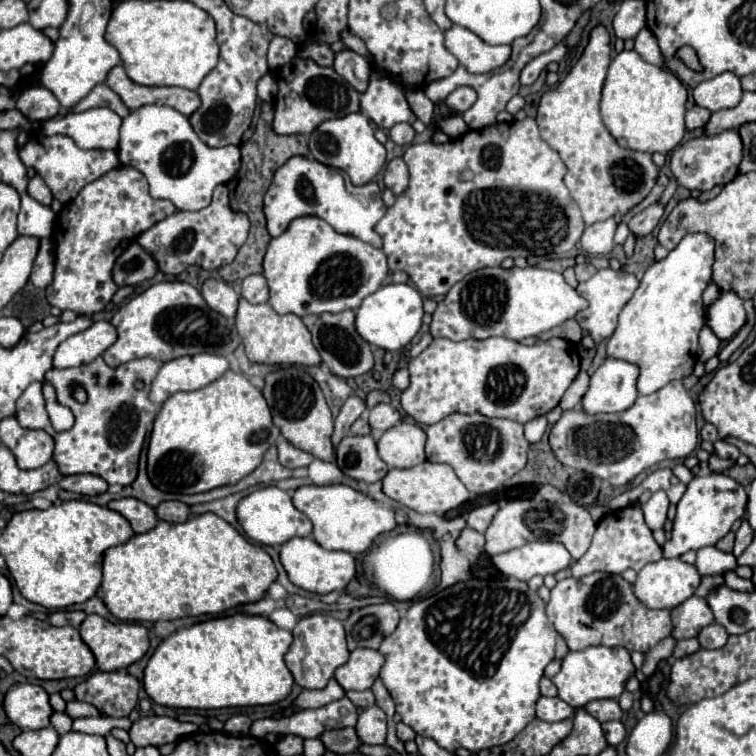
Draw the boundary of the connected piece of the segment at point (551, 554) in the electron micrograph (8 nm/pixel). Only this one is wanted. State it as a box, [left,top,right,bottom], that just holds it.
[492,542,574,580]

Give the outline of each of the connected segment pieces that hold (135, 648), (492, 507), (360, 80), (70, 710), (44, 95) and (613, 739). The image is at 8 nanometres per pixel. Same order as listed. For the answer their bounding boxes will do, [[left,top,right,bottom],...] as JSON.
[[80,614,150,672],[468,502,498,532],[334,50,370,92],[64,702,102,718],[16,86,60,122],[602,722,626,746]]

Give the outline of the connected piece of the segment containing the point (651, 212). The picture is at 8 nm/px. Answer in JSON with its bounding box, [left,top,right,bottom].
[628,202,664,236]

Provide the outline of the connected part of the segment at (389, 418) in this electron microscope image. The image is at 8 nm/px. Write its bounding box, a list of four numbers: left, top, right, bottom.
[370,404,400,432]

